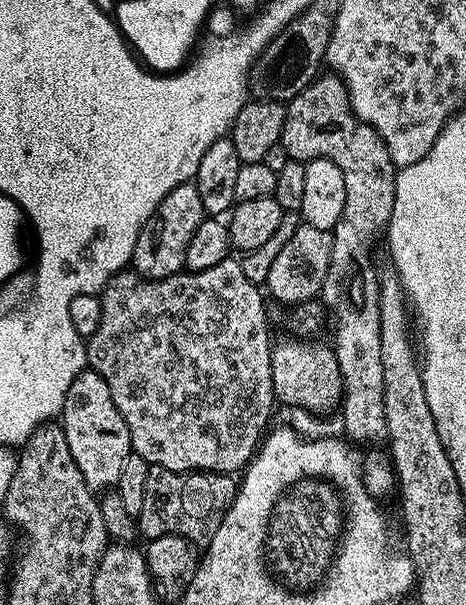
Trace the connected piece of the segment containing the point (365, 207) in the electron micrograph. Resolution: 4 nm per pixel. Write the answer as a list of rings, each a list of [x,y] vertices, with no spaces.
[[[326,72],[315,78],[310,85],[285,103],[286,119],[282,129],[281,149],[302,150],[301,157],[332,160],[340,172],[344,172],[344,212],[336,220],[332,231],[332,260],[328,264],[328,276],[324,284],[320,302],[330,309],[334,317],[334,342],[332,349],[340,364],[342,377],[342,401],[340,403],[341,429],[351,443],[386,442],[386,409],[384,408],[384,364],[380,364],[380,310],[378,308],[379,271],[374,271],[374,258],[370,255],[370,245],[390,225],[392,204],[396,204],[396,167],[388,148],[367,122],[361,122],[350,107],[350,94],[342,79]]]

